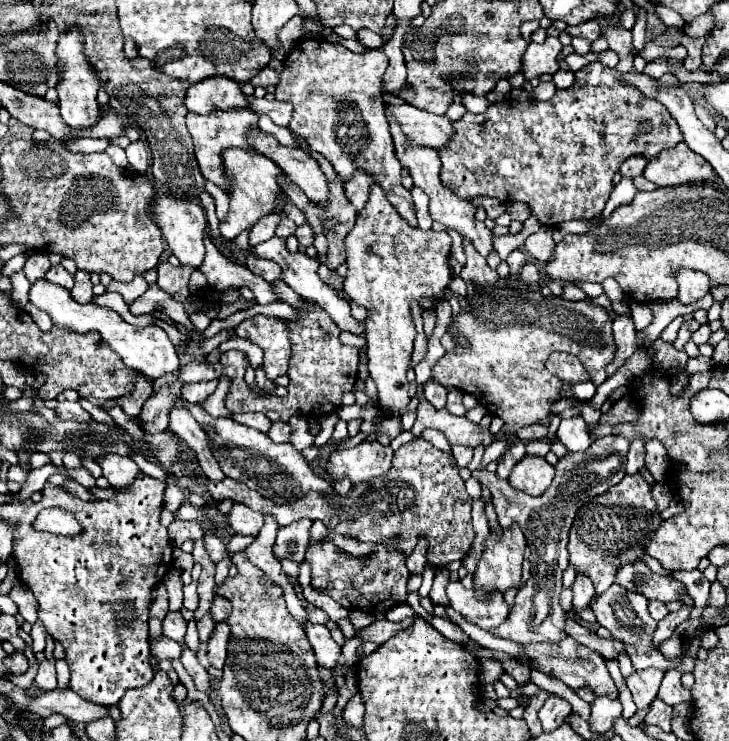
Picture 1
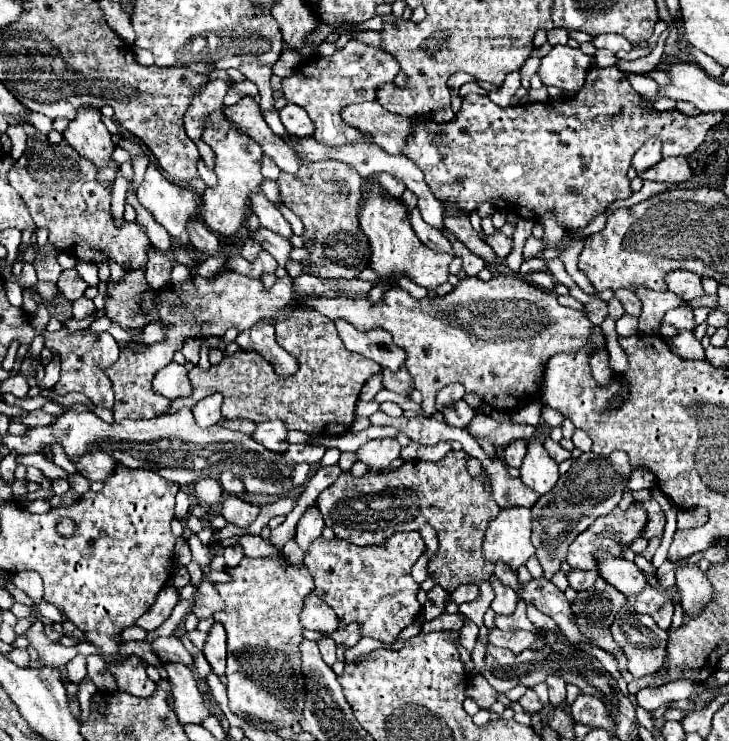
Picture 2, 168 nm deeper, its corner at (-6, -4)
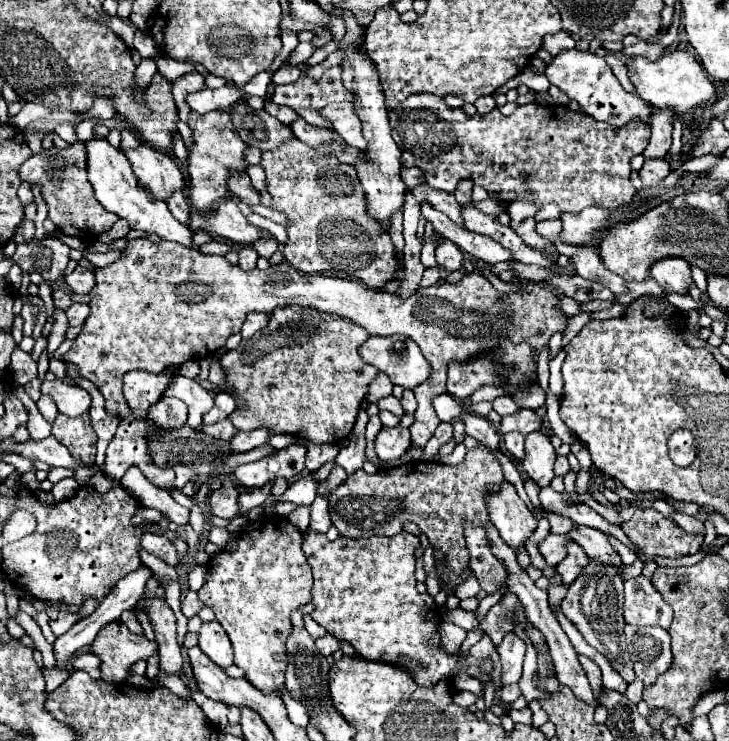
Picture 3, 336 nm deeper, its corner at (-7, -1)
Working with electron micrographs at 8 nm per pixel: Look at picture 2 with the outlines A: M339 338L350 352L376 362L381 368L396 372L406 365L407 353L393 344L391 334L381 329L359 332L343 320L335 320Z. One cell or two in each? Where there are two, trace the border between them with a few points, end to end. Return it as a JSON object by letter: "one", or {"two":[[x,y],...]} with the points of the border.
{"A":"one"}

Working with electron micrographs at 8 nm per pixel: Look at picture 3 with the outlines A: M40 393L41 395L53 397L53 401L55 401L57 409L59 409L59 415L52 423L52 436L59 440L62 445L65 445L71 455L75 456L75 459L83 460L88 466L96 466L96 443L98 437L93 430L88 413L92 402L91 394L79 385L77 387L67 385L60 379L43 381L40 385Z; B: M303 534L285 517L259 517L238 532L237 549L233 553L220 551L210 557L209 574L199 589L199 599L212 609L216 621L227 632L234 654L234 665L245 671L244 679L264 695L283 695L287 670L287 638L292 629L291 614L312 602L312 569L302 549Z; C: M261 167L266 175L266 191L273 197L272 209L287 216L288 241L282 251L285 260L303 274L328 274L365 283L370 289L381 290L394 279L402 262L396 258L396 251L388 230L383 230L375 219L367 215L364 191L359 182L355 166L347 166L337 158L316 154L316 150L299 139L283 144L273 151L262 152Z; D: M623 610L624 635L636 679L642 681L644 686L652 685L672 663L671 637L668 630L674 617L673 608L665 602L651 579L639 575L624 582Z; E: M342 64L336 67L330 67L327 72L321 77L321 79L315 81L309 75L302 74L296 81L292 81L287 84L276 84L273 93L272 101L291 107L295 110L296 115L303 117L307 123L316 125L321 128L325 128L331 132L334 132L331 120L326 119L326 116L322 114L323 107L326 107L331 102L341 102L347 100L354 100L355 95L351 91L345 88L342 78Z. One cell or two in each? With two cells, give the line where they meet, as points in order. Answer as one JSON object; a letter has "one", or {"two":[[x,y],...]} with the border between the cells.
{"A":{"two":[[87,412],[77,416],[59,413]]},"B":"one","C":"one","D":{"two":[[625,624],[658,625],[667,630]]},"E":"one"}

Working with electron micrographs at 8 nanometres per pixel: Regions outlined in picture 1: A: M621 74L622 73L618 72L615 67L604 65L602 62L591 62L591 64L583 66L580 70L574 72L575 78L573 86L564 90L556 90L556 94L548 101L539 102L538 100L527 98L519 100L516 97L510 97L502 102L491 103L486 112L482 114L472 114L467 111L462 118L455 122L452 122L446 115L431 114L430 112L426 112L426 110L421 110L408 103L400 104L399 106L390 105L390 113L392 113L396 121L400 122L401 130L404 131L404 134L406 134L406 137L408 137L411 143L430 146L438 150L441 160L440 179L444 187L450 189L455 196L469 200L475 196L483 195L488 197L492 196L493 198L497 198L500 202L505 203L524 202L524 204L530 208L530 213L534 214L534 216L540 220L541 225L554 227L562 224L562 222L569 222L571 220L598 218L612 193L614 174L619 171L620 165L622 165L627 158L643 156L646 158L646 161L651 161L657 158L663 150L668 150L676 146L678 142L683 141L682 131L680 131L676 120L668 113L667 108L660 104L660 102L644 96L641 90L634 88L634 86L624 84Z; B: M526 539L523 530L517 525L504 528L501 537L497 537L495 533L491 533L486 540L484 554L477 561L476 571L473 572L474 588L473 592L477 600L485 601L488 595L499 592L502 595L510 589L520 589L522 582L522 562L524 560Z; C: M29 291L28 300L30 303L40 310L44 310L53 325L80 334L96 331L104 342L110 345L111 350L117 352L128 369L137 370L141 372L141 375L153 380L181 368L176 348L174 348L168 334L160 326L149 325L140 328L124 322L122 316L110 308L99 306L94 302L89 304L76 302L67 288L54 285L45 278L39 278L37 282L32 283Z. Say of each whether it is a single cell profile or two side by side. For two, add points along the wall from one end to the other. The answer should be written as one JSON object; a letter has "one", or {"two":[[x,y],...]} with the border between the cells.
{"A":{"two":[[453,122],[454,132],[451,139],[438,150]]},"B":"one","C":"one"}

